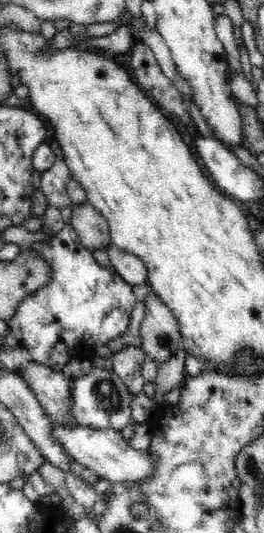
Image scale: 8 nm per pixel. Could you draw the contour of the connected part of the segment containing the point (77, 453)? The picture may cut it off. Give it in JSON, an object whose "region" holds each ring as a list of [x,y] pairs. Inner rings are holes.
{"region":[[[53,423],[52,438],[56,442],[60,442],[60,446],[72,456],[72,459],[90,469],[99,478],[108,479],[112,485],[114,483],[148,479],[156,469],[154,454],[150,454],[150,450],[132,448],[122,438],[121,431],[92,429],[80,425],[78,427],[64,427]]]}

